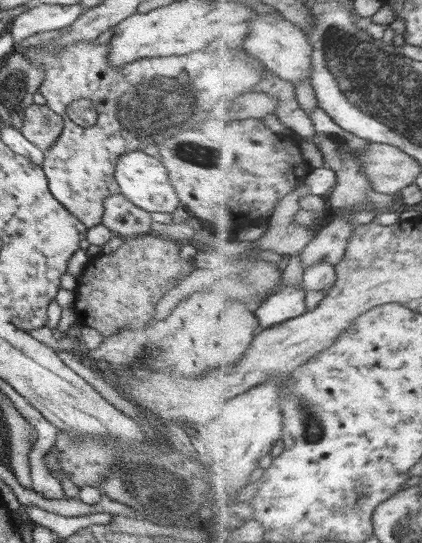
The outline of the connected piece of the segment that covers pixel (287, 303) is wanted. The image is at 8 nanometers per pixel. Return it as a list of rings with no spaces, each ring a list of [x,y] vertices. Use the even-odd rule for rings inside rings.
[[[290,285],[272,294],[267,301],[255,304],[261,329],[269,329],[307,313],[307,291],[301,285]]]

